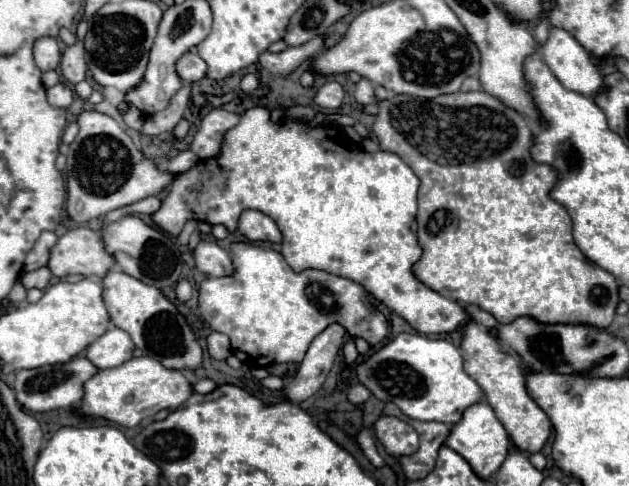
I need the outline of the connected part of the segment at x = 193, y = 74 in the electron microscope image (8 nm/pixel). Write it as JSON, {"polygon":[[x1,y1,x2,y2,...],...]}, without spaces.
{"polygon":[[187,52,179,62,177,62,177,74,185,80,185,82,197,82,207,74,207,64,203,58,199,58,199,54,191,54]]}

